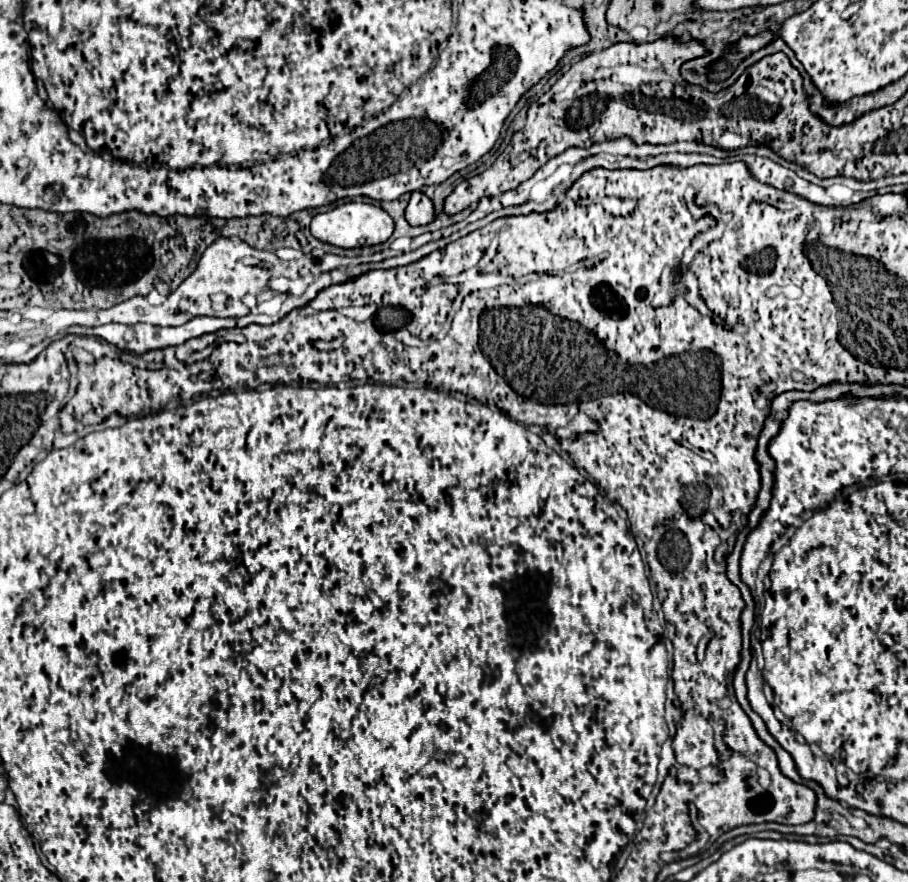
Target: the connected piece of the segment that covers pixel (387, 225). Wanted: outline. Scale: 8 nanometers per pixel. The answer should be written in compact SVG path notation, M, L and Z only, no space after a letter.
M347 202L325 214L315 214L311 222L311 234L317 240L339 248L359 248L359 246L381 244L393 234L393 228L395 228L393 220L383 208L373 204L359 204L359 202Z

